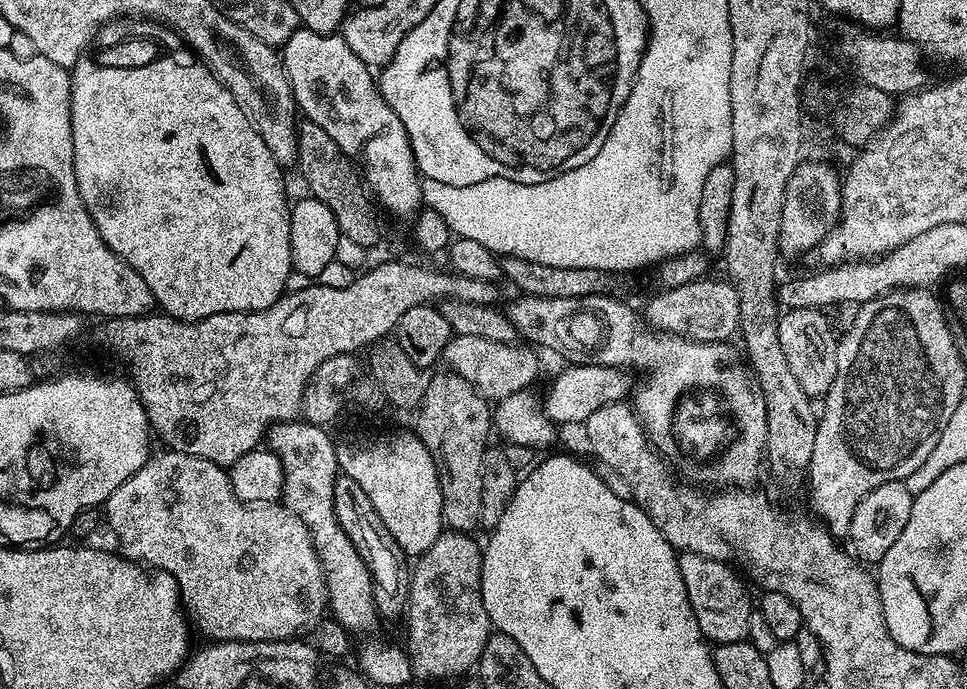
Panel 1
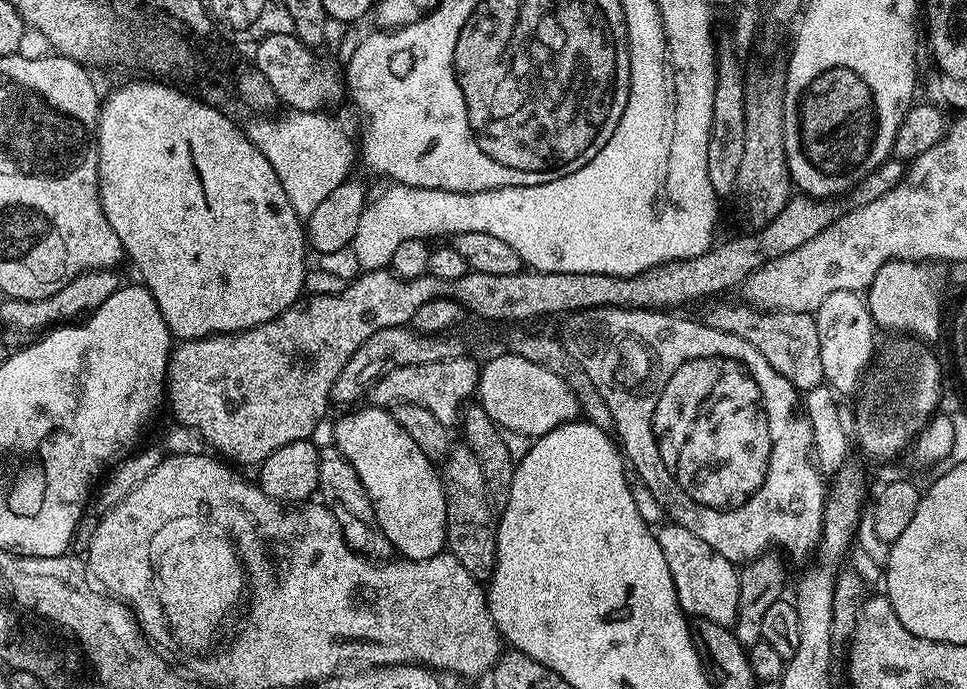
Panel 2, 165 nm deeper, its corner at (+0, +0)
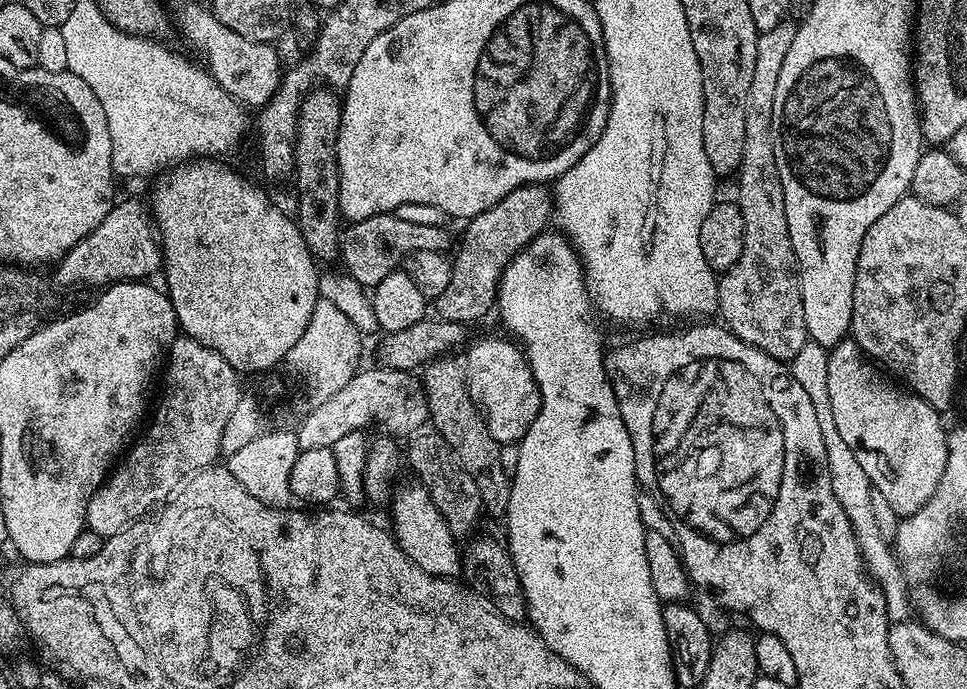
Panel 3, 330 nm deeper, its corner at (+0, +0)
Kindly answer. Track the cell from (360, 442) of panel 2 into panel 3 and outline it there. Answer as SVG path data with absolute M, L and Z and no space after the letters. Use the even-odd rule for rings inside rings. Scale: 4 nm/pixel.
M413 484L393 495L390 509L392 508L392 533L400 549L420 569L431 576L446 577L448 579L457 577L462 570L462 556L457 550L457 539L449 530L442 514L434 506L429 492L419 484Z

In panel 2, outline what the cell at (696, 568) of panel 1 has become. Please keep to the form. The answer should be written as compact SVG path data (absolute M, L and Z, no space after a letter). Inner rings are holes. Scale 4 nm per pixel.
M665 523L655 529L655 534L658 546L662 546L666 566L670 566L680 609L689 617L718 622L732 628L738 618L740 568L722 558L722 554L718 554L714 546L702 542L698 534L686 530L686 526L681 524Z

